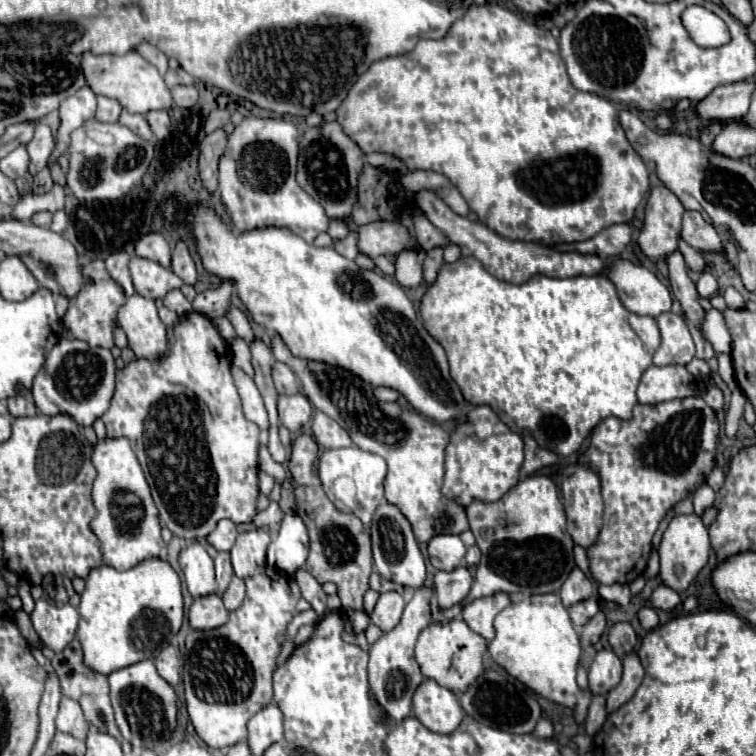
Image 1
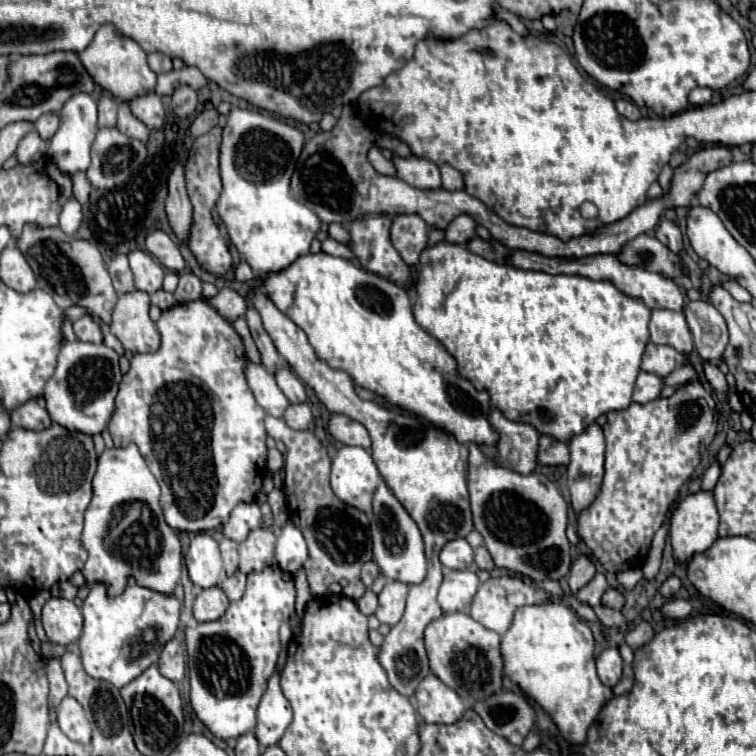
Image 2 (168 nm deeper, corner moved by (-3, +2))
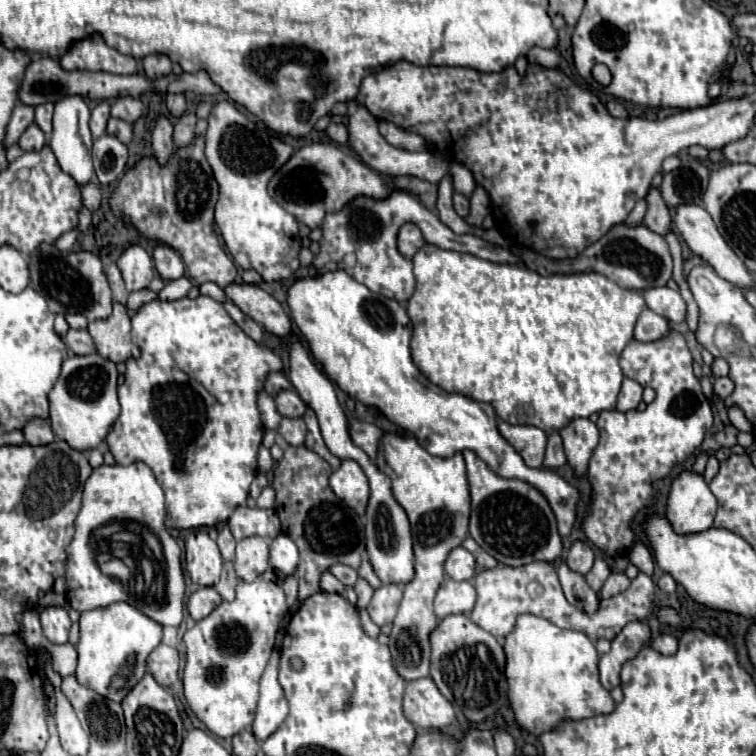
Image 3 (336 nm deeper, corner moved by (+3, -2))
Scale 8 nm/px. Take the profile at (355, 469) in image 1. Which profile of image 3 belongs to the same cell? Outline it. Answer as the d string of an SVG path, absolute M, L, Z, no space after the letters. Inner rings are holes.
M345 459L341 467L329 475L329 487L357 515L365 515L365 507L369 501L369 481L357 461Z

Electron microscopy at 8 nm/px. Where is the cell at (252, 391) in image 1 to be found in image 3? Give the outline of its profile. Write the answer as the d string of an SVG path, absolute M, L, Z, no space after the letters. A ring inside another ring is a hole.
M289 445L283 453L283 459L277 463L273 475L273 487L277 491L275 509L283 521L283 531L295 541L301 555L297 579L299 601L303 603L307 597L319 591L321 575L331 565L343 563L359 569L359 517L355 515L355 511L351 513L351 509L331 491L327 483L331 475L329 463L305 445Z

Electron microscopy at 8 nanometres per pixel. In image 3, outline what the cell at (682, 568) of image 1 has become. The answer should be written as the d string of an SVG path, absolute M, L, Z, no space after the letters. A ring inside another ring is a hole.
M685 471L673 481L667 501L667 519L677 535L703 533L711 529L715 513L717 499L701 475Z

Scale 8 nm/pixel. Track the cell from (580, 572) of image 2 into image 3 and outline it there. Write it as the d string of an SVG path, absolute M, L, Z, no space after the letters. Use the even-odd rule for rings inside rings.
M573 543L569 555L567 555L567 565L569 569L573 569L575 573L581 573L581 575L587 575L589 569L593 567L593 561L595 561L595 555L593 555L593 549L587 545L587 543Z

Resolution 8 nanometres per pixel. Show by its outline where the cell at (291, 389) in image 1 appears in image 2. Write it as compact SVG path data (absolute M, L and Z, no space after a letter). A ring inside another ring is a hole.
M281 365L281 367L277 369L275 379L277 379L279 389L281 389L281 391L285 393L285 397L289 399L289 403L303 403L303 401L307 399L303 381L301 381L295 373L291 373L291 369L289 369L287 365Z

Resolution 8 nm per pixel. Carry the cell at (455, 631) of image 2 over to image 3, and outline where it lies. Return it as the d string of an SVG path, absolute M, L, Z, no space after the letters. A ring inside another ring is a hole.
M447 615L439 621L439 625L429 635L431 641L431 679L435 681L437 689L449 699L455 711L463 713L469 721L483 721L495 715L501 707L507 705L507 681L505 681L505 653L497 637L483 631L475 625L467 615Z

